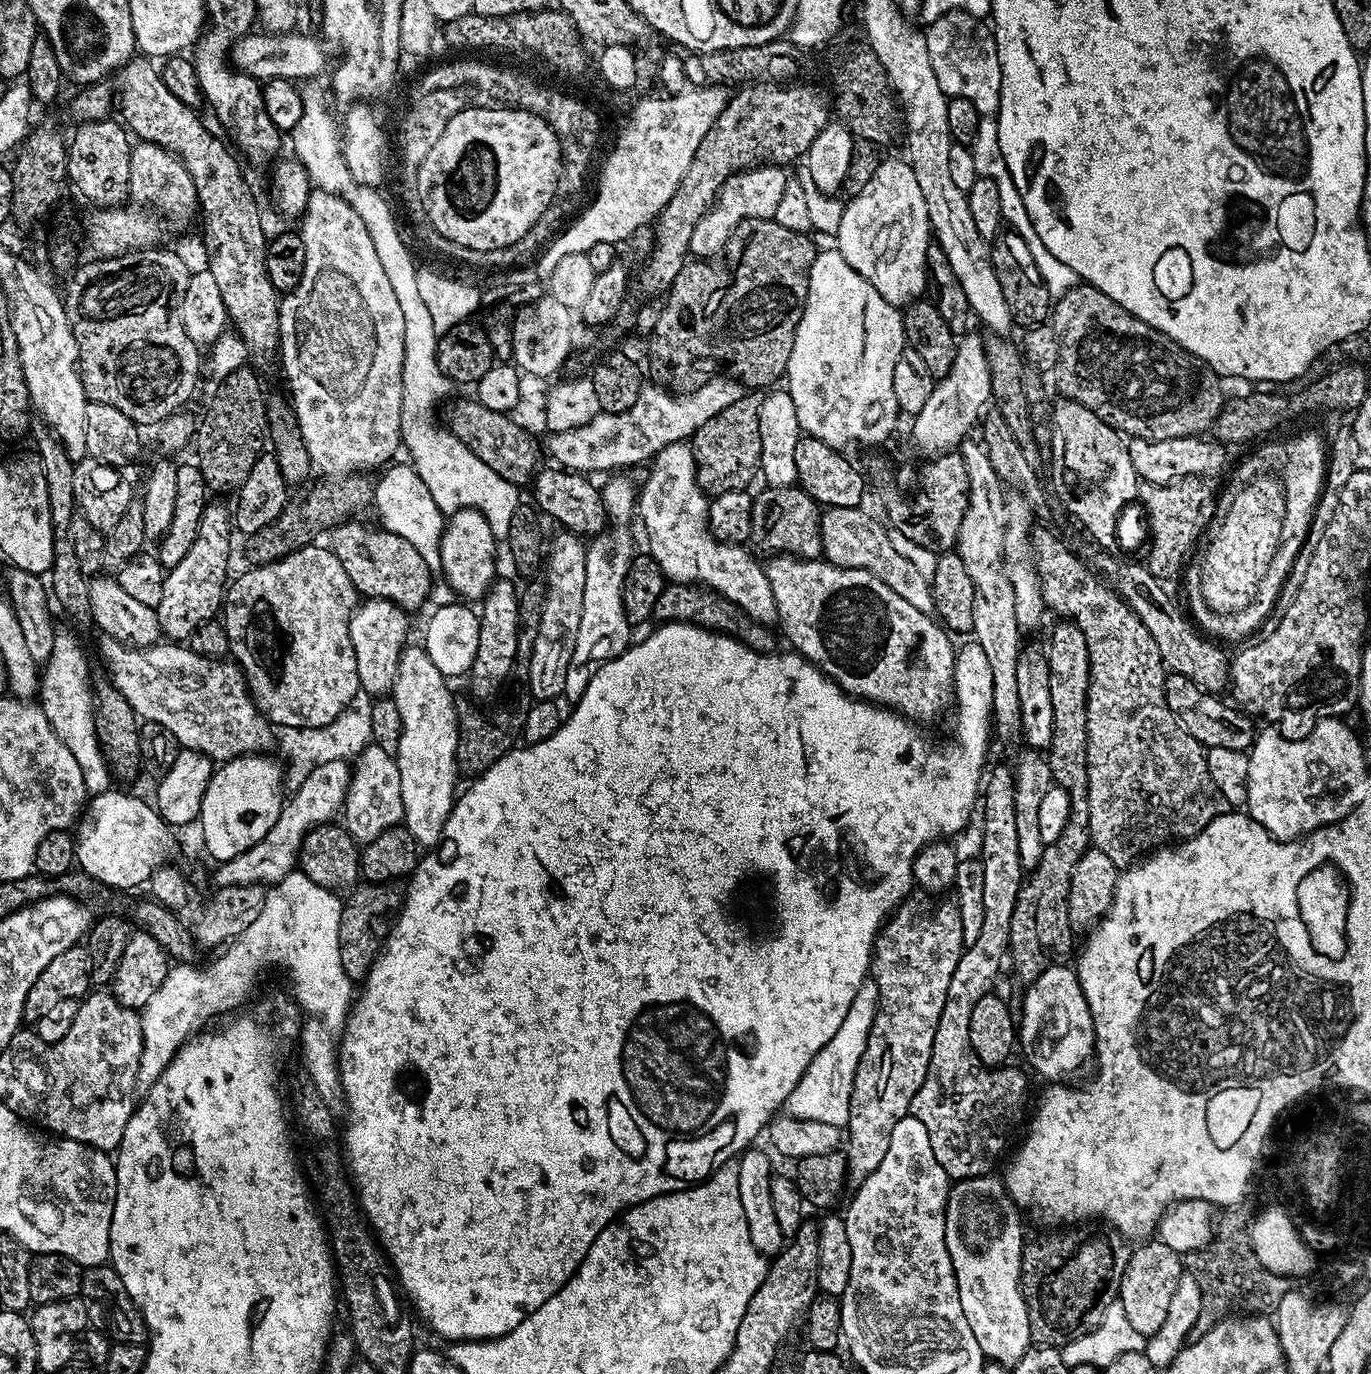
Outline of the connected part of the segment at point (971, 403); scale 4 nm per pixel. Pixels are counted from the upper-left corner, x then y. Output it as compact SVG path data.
M974 332L965 333L957 341L954 365L950 374L941 377L922 410L913 417L910 438L924 458L935 458L955 451L969 437L983 410L991 401L989 363L986 361L983 337Z

